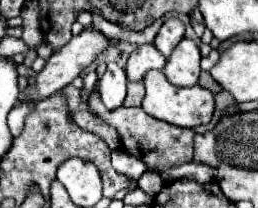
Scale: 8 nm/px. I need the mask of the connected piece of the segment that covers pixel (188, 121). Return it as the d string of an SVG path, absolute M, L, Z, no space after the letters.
M149 70L145 74L143 82L145 82L145 90L147 90L147 94L143 98L143 110L149 116L169 122L173 126L181 126L181 128L197 128L197 126L205 126L211 122L213 110L215 110L215 100L213 100L213 94L209 90L201 88L199 84L191 86L191 88L173 86L161 70Z

